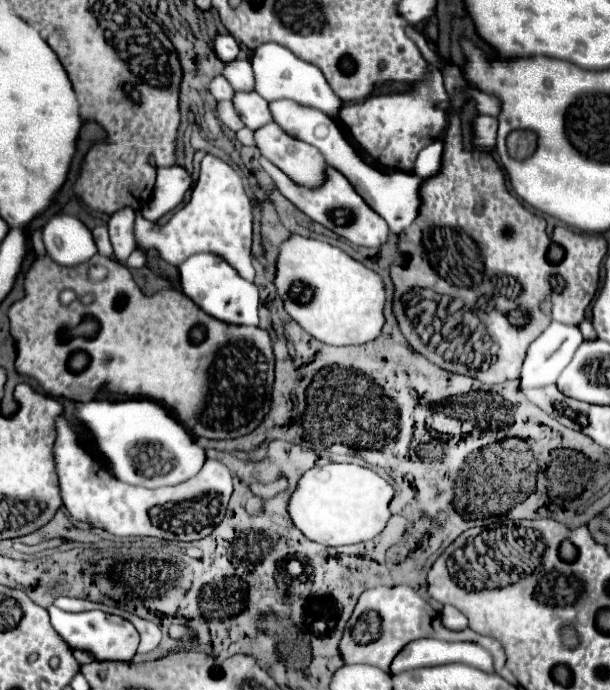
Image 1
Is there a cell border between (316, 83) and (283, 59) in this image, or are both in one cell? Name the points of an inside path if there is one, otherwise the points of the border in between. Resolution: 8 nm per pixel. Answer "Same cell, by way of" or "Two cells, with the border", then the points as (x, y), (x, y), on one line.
Same cell, by way of (301, 74)

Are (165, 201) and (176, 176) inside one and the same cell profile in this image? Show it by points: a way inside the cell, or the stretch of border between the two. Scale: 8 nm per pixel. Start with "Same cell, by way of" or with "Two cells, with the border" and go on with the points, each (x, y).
Same cell, by way of (171, 189)

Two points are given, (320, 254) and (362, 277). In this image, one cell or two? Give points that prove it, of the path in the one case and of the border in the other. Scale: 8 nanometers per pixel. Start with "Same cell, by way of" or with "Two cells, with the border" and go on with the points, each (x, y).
Same cell, by way of (341, 268)

